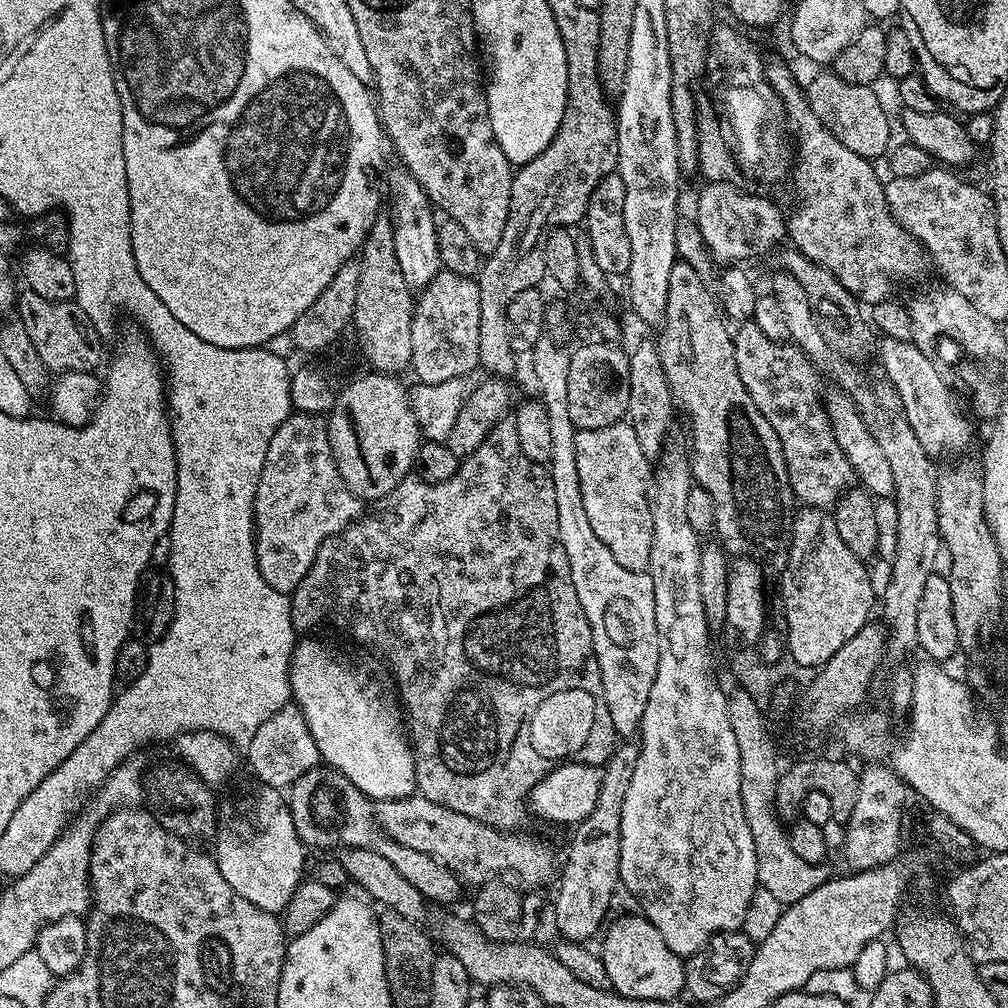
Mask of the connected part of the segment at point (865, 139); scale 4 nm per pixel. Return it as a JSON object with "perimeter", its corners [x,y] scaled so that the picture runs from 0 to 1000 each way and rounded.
{"perimeter":[[[813,69],[813,72],[800,83],[800,94],[808,113],[815,117],[817,127],[835,141],[835,145],[847,149],[847,153],[868,160],[882,150],[885,139],[885,123],[881,120],[881,111],[873,100],[868,86],[860,83],[848,83],[831,77],[824,69]]]}

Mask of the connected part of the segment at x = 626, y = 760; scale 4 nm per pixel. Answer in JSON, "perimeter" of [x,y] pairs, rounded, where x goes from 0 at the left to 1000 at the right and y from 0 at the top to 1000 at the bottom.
{"perimeter":[[[619,736],[608,746],[603,757],[598,759],[599,775],[597,784],[593,784],[593,796],[589,804],[575,817],[570,818],[567,834],[563,837],[563,850],[560,853],[560,862],[555,862],[556,878],[552,881],[550,898],[553,903],[555,928],[562,933],[583,935],[583,932],[596,924],[600,916],[599,908],[607,897],[607,888],[615,877],[615,828],[617,827],[617,796],[621,796],[621,784],[625,780],[625,772],[629,772],[629,760],[633,756],[634,741],[630,737]]]}

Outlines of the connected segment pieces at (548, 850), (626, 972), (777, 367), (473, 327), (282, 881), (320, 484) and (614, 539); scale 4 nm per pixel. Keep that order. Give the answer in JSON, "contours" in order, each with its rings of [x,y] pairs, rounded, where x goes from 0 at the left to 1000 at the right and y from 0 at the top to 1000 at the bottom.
{"contours":[[[[416,788],[374,793],[371,813],[382,829],[407,843],[427,847],[427,851],[441,857],[461,878],[476,877],[483,869],[505,865],[516,872],[518,880],[532,881],[550,869],[548,841],[542,834],[532,829],[515,829],[512,823],[487,821]]],[[[637,907],[619,909],[607,918],[602,918],[599,929],[599,941],[593,947],[599,952],[601,965],[604,966],[606,983],[621,990],[637,990],[638,992],[670,993],[674,984],[680,983],[680,953],[665,938],[661,938],[661,931],[653,927],[650,919]]],[[[738,319],[731,325],[726,334],[730,374],[740,383],[760,419],[768,423],[768,431],[772,431],[789,495],[798,496],[794,498],[804,504],[824,505],[833,492],[846,483],[849,467],[827,435],[809,363],[798,354],[801,353],[799,346],[785,339],[760,335],[750,321]]],[[[438,268],[431,277],[421,286],[416,287],[415,293],[411,298],[409,307],[409,326],[407,327],[407,339],[409,346],[407,347],[407,362],[408,372],[413,372],[412,375],[419,381],[434,381],[435,379],[446,379],[446,375],[460,375],[465,371],[463,369],[473,368],[476,365],[476,352],[474,351],[474,323],[478,315],[478,300],[476,299],[476,284],[475,281],[467,274],[455,274],[453,271]]],[[[249,777],[220,794],[215,803],[212,852],[233,886],[257,902],[278,907],[301,874],[304,841],[292,821],[283,787],[266,778]]],[[[291,408],[276,423],[272,435],[268,435],[268,446],[264,446],[264,458],[260,462],[260,474],[256,474],[256,486],[252,498],[254,511],[254,557],[260,573],[272,585],[288,589],[304,573],[319,538],[343,521],[357,515],[359,497],[339,478],[331,450],[327,446],[325,418],[320,412]]],[[[623,419],[606,421],[605,423],[597,423],[596,425],[577,425],[571,430],[571,453],[573,454],[573,478],[577,482],[577,502],[581,502],[581,514],[585,514],[585,522],[589,526],[589,530],[593,530],[593,534],[597,538],[601,538],[601,542],[605,546],[605,550],[609,550],[609,554],[613,554],[613,559],[623,565],[640,566],[645,558],[645,538],[649,530],[649,522],[647,521],[647,498],[645,495],[645,480],[639,475],[644,475],[645,457],[640,450],[637,450],[637,445],[633,442],[632,432]]]]}

